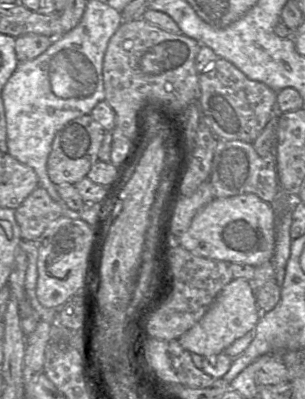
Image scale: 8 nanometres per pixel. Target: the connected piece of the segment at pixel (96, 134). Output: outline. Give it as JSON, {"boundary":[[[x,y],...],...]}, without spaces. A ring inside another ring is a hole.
{"boundary":[[[91,114],[83,115],[66,124],[54,137],[47,161],[49,178],[56,185],[73,184],[87,176],[91,168],[99,161],[106,131],[94,120]]]}

